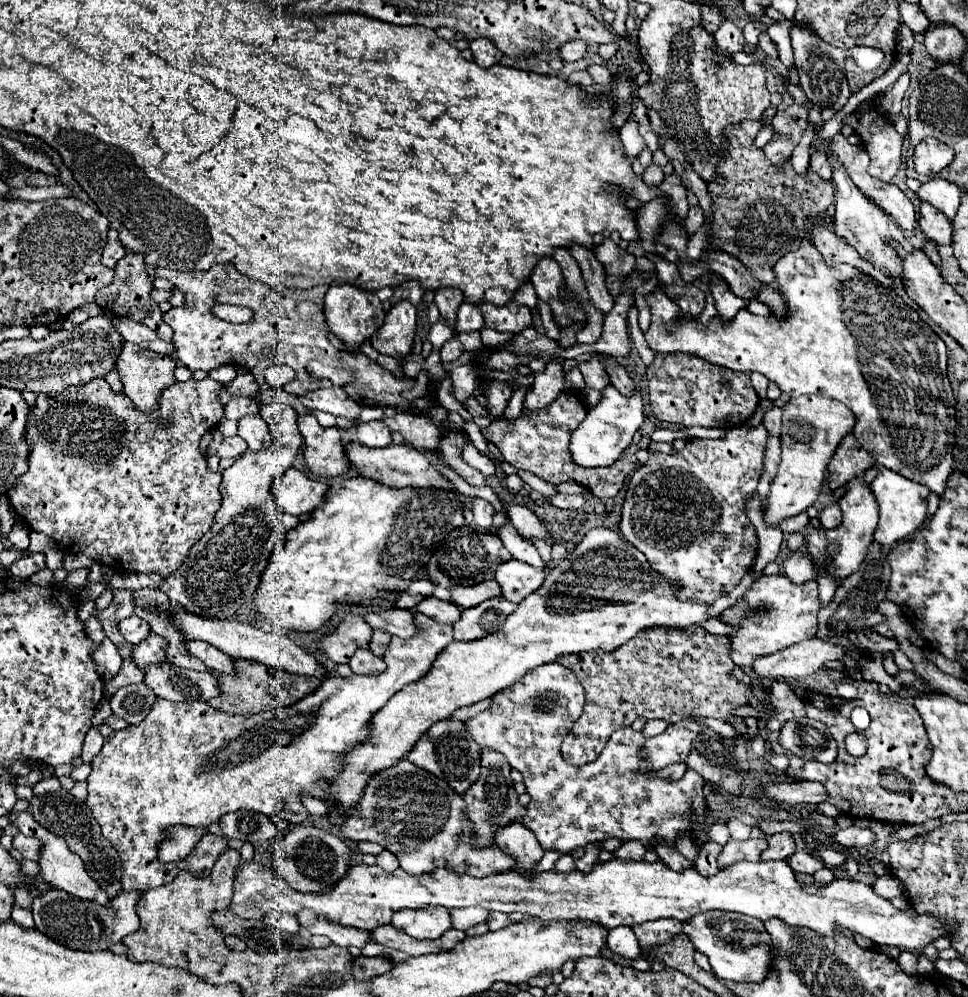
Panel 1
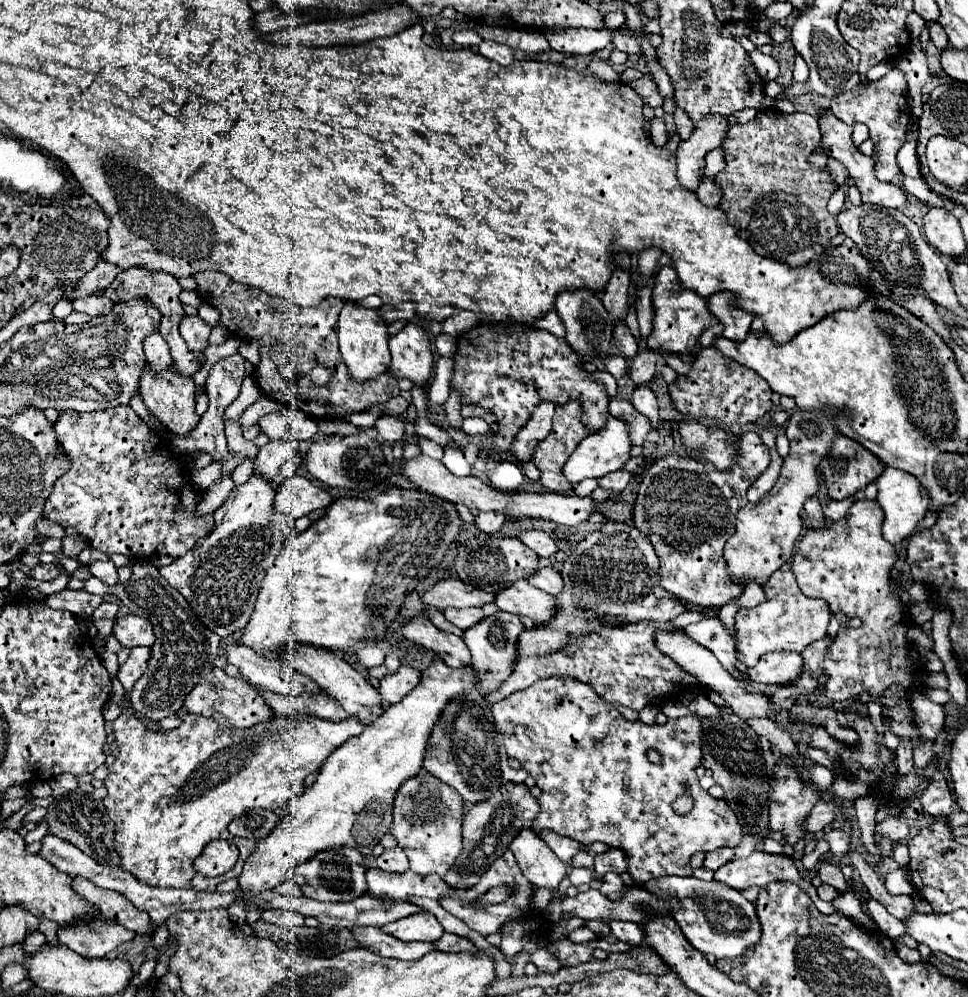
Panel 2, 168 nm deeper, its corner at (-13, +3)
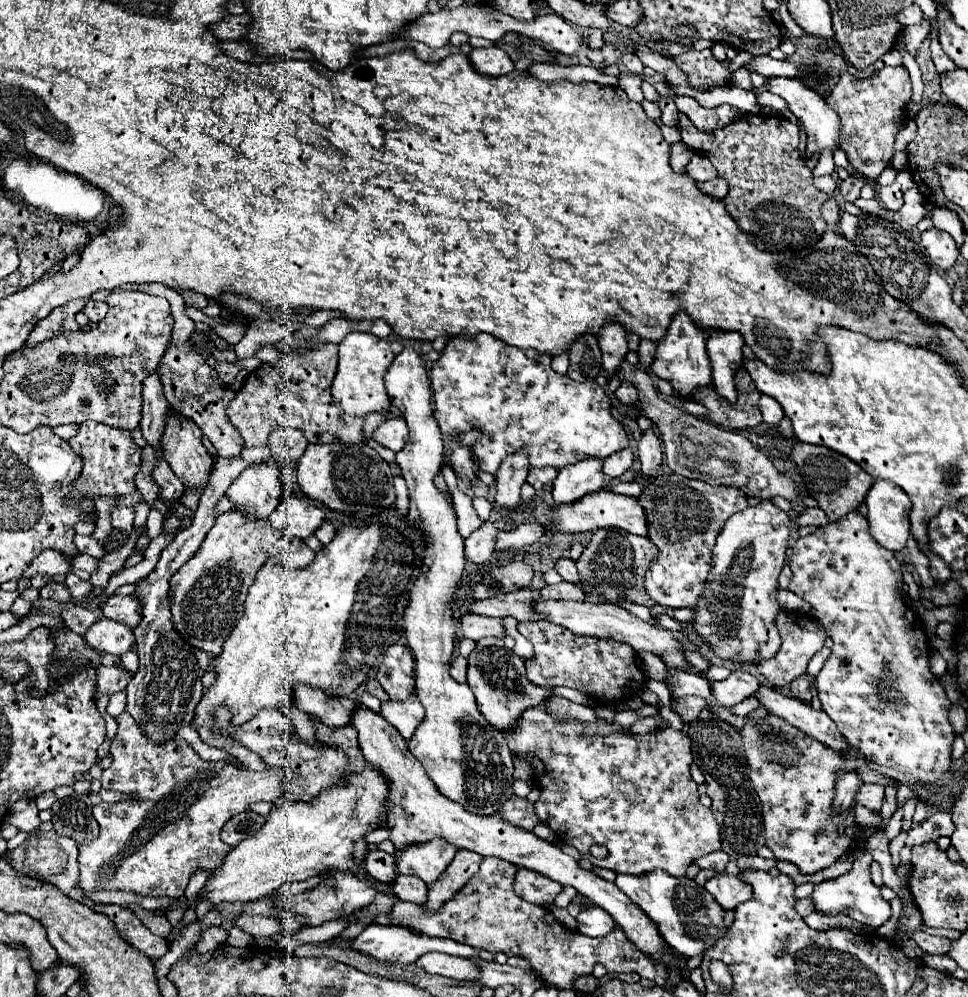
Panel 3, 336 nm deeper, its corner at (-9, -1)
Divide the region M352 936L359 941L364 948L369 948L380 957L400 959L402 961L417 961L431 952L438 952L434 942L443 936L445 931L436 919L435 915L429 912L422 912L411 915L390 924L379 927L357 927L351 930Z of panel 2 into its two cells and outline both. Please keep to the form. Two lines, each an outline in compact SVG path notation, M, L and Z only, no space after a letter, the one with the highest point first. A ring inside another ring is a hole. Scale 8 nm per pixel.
M429 912L411 915L382 925L382 930L387 935L404 942L435 942L445 933L435 915Z
M357 927L351 930L352 936L364 948L369 948L380 957L417 961L431 952L438 952L434 942L404 942L384 933L379 927Z

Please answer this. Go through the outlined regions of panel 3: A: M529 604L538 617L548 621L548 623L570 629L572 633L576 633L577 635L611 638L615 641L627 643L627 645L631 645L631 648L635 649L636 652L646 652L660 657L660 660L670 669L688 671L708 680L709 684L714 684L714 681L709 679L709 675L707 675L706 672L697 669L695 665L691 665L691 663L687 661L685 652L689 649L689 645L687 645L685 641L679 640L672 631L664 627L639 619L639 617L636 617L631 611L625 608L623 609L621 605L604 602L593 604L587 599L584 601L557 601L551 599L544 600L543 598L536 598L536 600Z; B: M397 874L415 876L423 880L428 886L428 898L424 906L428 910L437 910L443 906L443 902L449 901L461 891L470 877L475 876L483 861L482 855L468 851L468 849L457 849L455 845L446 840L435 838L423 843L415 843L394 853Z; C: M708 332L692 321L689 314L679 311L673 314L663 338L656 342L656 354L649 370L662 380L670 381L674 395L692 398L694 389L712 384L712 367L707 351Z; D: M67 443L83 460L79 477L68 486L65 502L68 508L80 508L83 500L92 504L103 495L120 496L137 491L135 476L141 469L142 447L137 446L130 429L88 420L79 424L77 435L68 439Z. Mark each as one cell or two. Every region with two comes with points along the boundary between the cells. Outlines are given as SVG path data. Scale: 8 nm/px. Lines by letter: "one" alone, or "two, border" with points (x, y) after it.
A: one
B: two, border (457, 849), (454, 857), (443, 872), (427, 885)
C: one
D: one

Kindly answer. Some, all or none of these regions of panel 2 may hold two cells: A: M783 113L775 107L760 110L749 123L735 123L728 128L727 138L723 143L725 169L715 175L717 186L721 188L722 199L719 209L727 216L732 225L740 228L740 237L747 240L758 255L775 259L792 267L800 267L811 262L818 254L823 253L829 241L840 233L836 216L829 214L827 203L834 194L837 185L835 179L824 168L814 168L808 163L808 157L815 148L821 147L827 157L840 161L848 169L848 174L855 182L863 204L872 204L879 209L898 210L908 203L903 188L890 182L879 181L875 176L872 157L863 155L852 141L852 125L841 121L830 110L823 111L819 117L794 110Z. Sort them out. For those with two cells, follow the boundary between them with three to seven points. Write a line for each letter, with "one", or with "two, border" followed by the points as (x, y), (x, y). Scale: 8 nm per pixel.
A: two, border (818, 118), (820, 132), (818, 146)

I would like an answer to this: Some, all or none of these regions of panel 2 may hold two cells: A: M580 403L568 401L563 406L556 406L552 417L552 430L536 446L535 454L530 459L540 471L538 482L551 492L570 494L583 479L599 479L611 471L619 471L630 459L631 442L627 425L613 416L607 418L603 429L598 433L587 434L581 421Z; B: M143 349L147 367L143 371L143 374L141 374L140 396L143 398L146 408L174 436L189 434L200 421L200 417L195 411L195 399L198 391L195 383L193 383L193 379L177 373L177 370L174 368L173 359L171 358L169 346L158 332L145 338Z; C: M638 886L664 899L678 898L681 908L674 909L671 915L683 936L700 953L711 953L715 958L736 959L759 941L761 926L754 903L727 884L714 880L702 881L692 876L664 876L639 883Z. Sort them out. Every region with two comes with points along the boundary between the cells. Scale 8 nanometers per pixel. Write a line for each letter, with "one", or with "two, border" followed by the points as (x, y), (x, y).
A: two, border (588, 434), (562, 465), (562, 474), (572, 487)
B: two, border (146, 367), (153, 372), (167, 371), (171, 367), (173, 368)
C: one

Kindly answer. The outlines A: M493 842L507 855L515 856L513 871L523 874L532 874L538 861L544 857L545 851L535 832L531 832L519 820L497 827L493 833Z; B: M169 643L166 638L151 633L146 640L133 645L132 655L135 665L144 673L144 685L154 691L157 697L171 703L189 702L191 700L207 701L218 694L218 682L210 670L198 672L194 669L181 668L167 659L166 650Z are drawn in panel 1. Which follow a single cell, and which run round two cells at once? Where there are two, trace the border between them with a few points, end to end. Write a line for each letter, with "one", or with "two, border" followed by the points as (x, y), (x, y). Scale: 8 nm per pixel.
A: one
B: two, border (166, 659), (156, 663), (151, 662), (138, 668)

